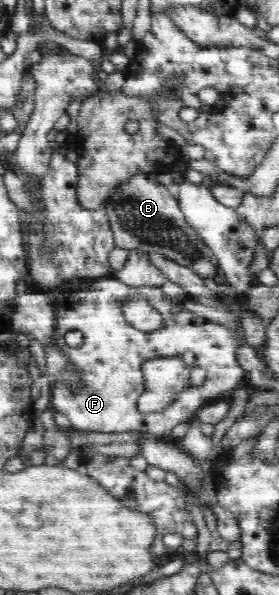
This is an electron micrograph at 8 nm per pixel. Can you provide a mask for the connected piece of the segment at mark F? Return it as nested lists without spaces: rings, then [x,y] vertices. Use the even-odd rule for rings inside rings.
[[[99,277],[98,282],[90,284],[86,289],[70,292],[67,298],[56,304],[53,340],[56,347],[66,355],[66,359],[70,359],[68,363],[78,369],[80,382],[74,388],[63,382],[53,383],[49,406],[64,414],[70,420],[71,428],[76,431],[119,433],[136,430],[161,438],[163,435],[170,435],[172,428],[180,422],[191,422],[202,407],[236,389],[244,380],[246,372],[236,363],[236,350],[247,342],[228,327],[199,316],[193,318],[193,324],[181,325],[180,330],[160,328],[144,332],[135,329],[120,312],[120,290],[126,288],[128,285],[116,277]],[[70,330],[82,332],[81,346],[72,348],[64,341],[64,336]],[[184,352],[193,352],[193,366],[206,370],[203,384],[186,386],[176,394],[174,402],[160,412],[140,412],[138,399],[145,389],[142,363],[155,358],[182,356]]]

